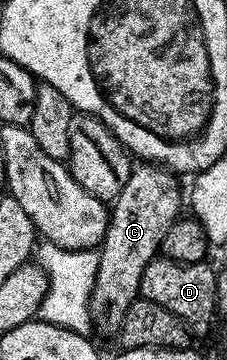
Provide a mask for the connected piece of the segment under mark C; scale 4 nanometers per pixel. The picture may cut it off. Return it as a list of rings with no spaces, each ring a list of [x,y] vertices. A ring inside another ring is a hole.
[[[160,164],[137,165],[132,167],[127,184],[123,184],[123,192],[111,203],[109,227],[99,247],[99,268],[89,297],[89,315],[96,333],[120,335],[123,316],[141,293],[147,264],[158,257],[167,228],[182,213],[183,190],[181,194],[178,175]]]

